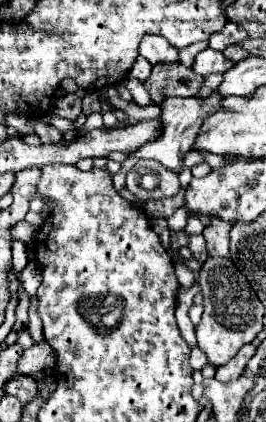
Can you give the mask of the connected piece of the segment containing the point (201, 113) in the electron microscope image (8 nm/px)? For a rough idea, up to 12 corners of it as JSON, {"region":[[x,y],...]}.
{"region":[[220,96],[166,98],[160,104],[164,130],[121,163],[113,183],[126,175],[140,158],[180,174],[184,154],[200,122]]}

